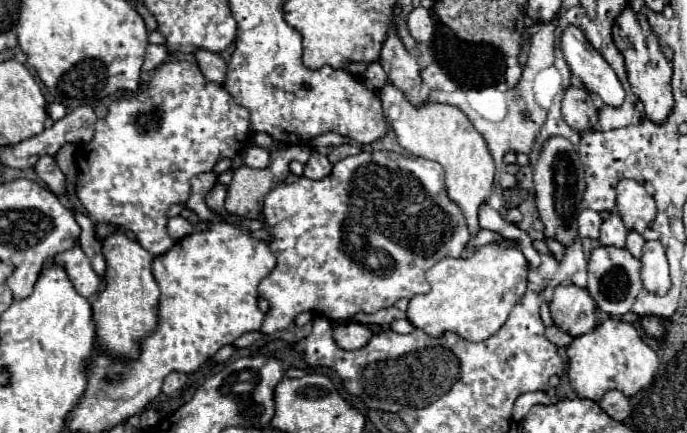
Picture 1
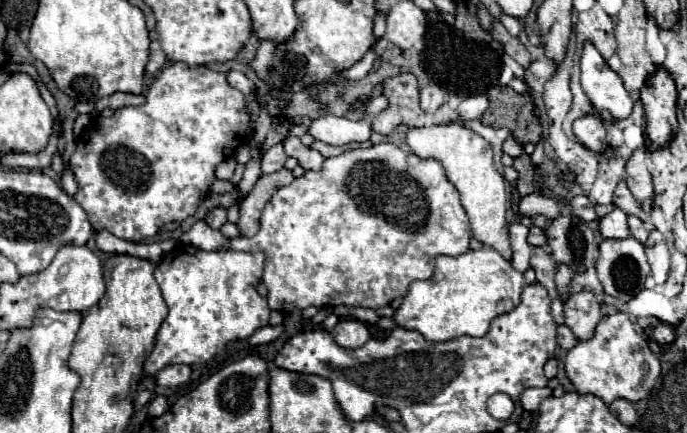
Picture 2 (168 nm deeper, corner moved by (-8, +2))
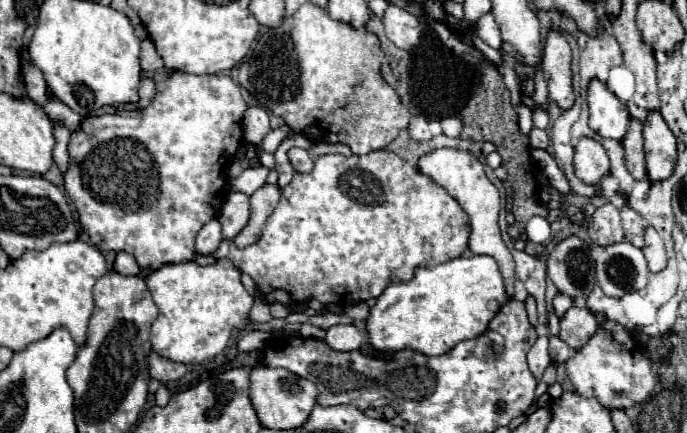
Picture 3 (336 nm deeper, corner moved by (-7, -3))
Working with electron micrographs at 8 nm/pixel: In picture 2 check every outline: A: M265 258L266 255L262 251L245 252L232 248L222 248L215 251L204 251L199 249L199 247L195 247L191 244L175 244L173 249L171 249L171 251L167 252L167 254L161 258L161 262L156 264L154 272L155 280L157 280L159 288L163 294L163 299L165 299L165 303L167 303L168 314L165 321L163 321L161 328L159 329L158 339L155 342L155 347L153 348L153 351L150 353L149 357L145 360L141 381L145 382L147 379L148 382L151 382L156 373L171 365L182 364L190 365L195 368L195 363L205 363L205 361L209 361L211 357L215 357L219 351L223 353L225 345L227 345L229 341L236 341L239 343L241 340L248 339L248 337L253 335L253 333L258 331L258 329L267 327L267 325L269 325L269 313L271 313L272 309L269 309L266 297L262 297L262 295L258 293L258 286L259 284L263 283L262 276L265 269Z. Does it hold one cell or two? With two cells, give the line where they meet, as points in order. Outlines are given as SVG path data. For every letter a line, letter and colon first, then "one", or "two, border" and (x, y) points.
A: one

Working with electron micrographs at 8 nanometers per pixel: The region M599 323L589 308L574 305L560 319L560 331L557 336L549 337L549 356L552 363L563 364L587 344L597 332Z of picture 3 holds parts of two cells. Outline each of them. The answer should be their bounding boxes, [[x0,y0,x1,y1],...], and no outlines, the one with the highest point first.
[[557,305,599,351],[548,335,575,365]]

